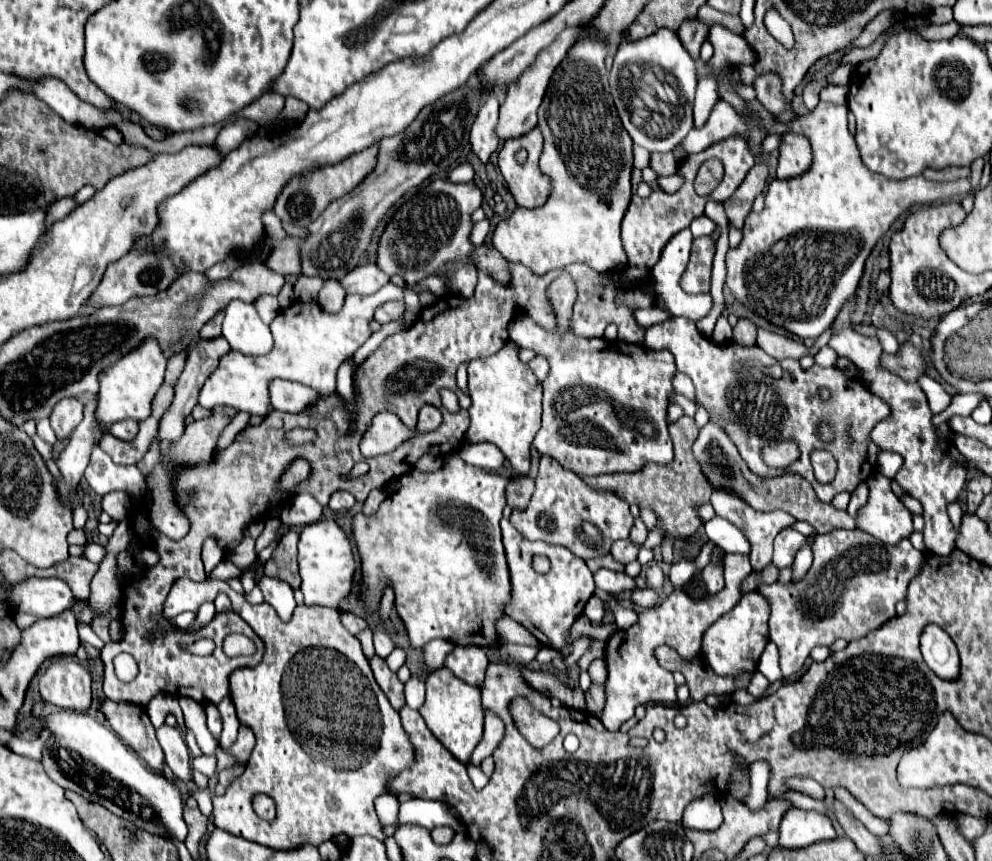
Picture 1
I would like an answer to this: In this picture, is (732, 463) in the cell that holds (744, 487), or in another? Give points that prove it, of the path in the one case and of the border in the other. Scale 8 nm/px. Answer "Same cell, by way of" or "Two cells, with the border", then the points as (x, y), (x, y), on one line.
Same cell, by way of (738, 475)

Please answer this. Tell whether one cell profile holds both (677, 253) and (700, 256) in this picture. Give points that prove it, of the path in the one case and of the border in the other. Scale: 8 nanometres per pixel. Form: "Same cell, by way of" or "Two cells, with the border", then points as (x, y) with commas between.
Two cells, with the border (694, 238), (690, 259), (682, 276), (682, 288), (685, 293), (690, 294), (709, 293)

